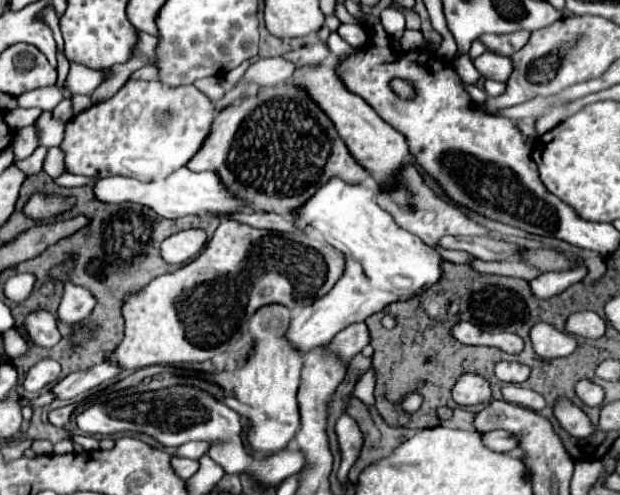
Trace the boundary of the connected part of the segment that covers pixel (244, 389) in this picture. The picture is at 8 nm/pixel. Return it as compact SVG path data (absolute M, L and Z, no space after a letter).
M267 304L259 308L249 320L249 336L253 350L247 360L237 366L229 378L229 372L211 374L209 380L217 382L225 390L225 404L251 422L249 444L259 452L279 452L287 448L293 434L299 428L297 388L301 374L301 352L285 338L291 322L291 310L281 304Z

